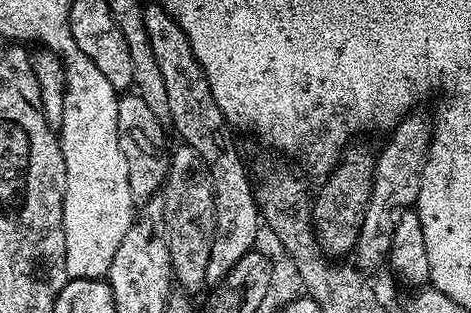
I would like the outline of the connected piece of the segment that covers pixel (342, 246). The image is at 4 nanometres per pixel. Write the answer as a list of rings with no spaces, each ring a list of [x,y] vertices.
[[[360,143],[351,144],[344,150],[335,168],[325,176],[323,180],[325,183],[318,195],[315,194],[313,198],[312,225],[315,227],[315,237],[325,255],[333,259],[347,258],[347,253],[349,256],[353,252],[359,237],[359,229],[365,215],[365,209],[367,209],[369,197],[371,197],[375,154],[370,153],[368,148],[356,144]]]

